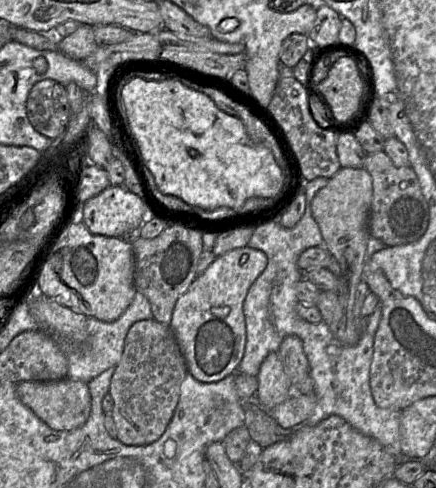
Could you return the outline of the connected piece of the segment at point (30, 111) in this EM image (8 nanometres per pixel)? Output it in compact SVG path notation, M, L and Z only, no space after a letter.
M52 79L37 82L26 107L29 122L38 133L51 140L64 134L71 116L65 86Z

